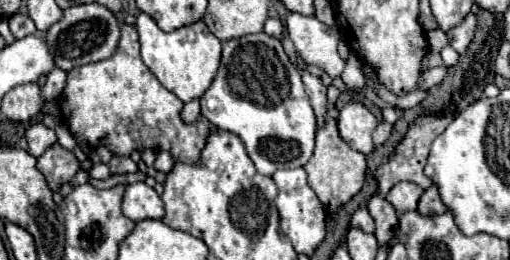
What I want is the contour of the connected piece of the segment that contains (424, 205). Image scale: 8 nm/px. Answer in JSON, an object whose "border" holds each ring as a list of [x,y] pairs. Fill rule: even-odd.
{"border":[[[427,188],[419,202],[417,202],[417,212],[423,214],[423,216],[435,216],[435,214],[443,214],[447,208],[445,204],[441,204],[441,198],[437,196],[437,188]]]}

